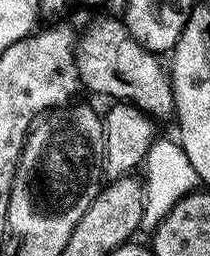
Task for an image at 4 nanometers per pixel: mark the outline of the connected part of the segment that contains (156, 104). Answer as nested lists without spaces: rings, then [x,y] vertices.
[[[104,16],[101,20],[96,20],[84,32],[84,37],[79,37],[75,45],[76,71],[85,89],[92,92],[101,92],[104,96],[113,96],[111,99],[116,102],[127,102],[133,104],[142,112],[147,112],[153,118],[159,116],[173,115],[175,109],[175,95],[172,92],[172,77],[169,69],[160,65],[161,57],[157,53],[146,50],[136,41],[134,34],[124,25],[123,19],[112,16]]]

